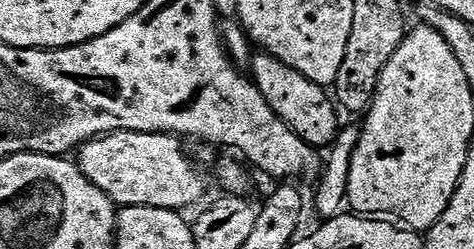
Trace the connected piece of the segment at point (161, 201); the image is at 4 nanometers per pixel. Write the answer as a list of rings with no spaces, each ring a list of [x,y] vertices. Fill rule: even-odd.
[[[118,130],[115,134],[103,134],[77,147],[76,165],[100,192],[110,197],[115,207],[155,206],[158,209],[181,211],[181,206],[190,206],[206,190],[206,182],[198,175],[198,170],[186,159],[184,151],[178,147],[179,139],[169,134],[155,132],[144,134],[140,130]]]

